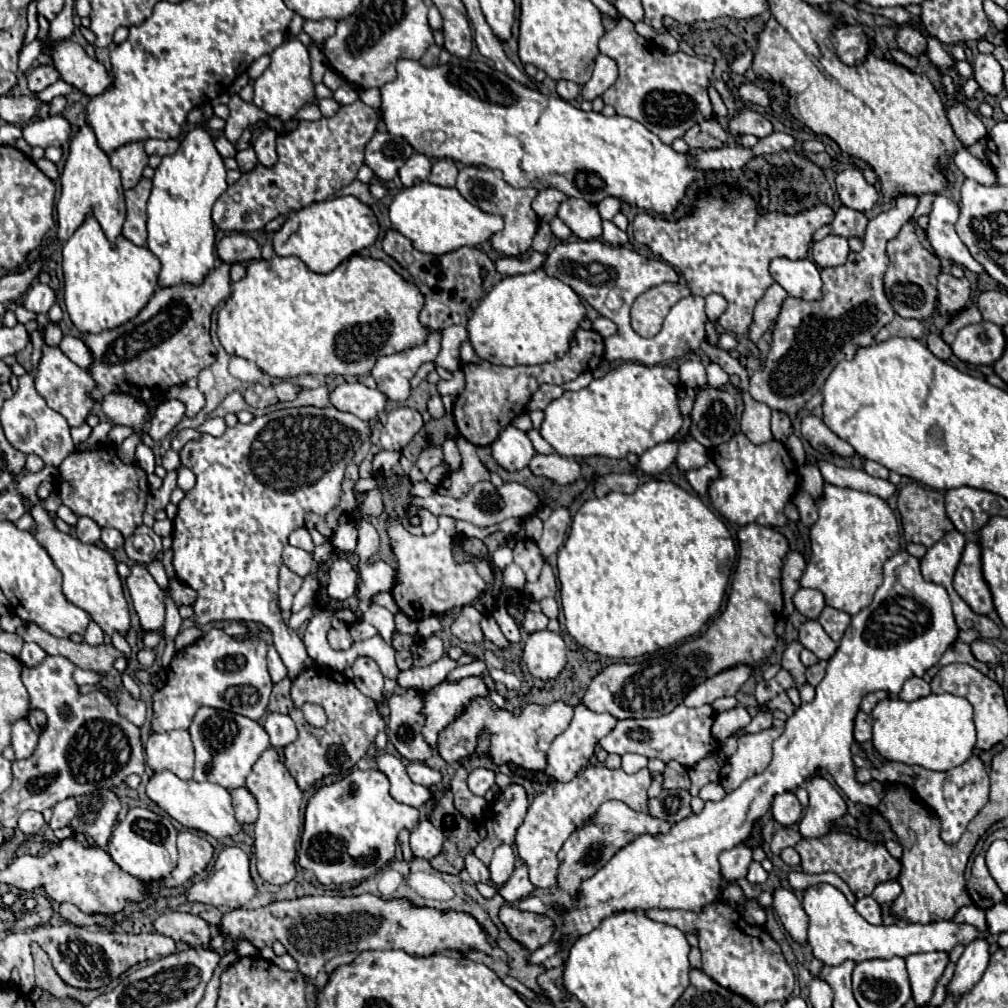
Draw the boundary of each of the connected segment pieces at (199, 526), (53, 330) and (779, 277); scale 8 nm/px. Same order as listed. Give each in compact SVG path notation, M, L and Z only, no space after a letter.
M292 407L256 417L248 425L238 423L236 427L226 429L222 437L204 433L200 439L188 441L180 451L182 465L196 473L196 485L186 491L186 497L178 503L172 551L176 577L196 591L196 601L192 605L196 623L252 621L266 625L272 631L276 651L288 667L290 679L304 671L304 659L308 655L302 639L282 621L278 607L278 569L282 565L282 549L284 543L288 543L288 535L304 527L304 517L310 511L310 505L324 505L324 513L338 505L344 469L348 461L352 461L356 449L360 449L370 435L370 421L362 421L334 407Z
M50 323L50 325L46 327L46 335L44 335L44 341L46 341L48 345L58 345L58 343L60 343L60 339L62 339L62 331L60 331L60 325L58 325L58 323Z
M776 257L770 263L770 275L778 285L782 285L792 297L816 301L822 297L822 279L816 263L808 259L788 259Z

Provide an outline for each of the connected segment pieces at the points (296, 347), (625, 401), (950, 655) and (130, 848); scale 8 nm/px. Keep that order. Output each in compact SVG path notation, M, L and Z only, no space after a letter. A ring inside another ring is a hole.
M352 255L334 271L320 275L310 271L298 257L280 257L252 261L246 277L232 283L226 305L218 311L218 339L226 353L254 361L264 373L278 379L294 375L368 375L382 355L422 345L428 329L420 323L418 313L424 307L424 295L416 285L398 275L384 261Z
M620 363L612 367L602 379L594 379L580 391L564 391L562 397L552 399L544 409L544 421L540 435L552 445L562 457L590 457L602 455L610 459L624 459L628 453L642 455L658 443L668 441L680 427L682 415L678 411L678 371L668 365L642 365L642 363Z
M956 641L956 643L952 643L952 645L948 647L948 651L942 655L942 659L940 659L932 669L928 669L928 671L922 675L922 679L924 679L924 681L932 681L932 677L936 675L936 671L938 671L940 667L944 667L944 665L950 665L950 663L968 663L968 665L972 665L974 669L978 669L980 673L984 673L984 675L988 673L986 663L978 661L978 659L972 655L970 645L966 645L966 643L962 643L962 641Z
M136 807L130 809L126 819L116 825L108 843L108 853L122 871L138 877L140 881L158 881L178 865L176 835L178 831L168 817L152 813L144 807Z

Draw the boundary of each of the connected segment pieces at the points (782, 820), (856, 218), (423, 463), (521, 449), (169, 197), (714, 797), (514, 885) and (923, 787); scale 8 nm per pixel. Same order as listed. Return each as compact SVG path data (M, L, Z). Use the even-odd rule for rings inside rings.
M786 791L786 793L774 797L774 801L772 801L772 815L774 815L774 819L780 825L790 827L790 825L794 825L794 823L800 821L800 817L802 817L802 805L800 805L800 801L796 799L794 793Z
M842 205L836 211L836 217L832 221L832 233L842 235L842 237L860 237L862 239L866 225L868 225L868 217L864 213Z
M428 447L428 449L424 449L424 451L420 453L418 461L414 463L412 471L408 473L410 481L412 481L412 483L418 483L418 481L426 479L428 471L430 471L432 467L440 465L440 463L442 463L442 447Z
M514 425L502 429L500 437L490 445L490 449L496 463L508 471L520 471L528 467L530 459L536 455L528 435L524 431L518 431Z
M206 129L190 131L174 155L162 157L162 163L154 171L152 193L148 199L148 249L162 263L158 287L184 283L200 285L216 265L212 205L226 187L222 157L214 147L214 137Z
M708 783L708 785L704 785L704 787L700 789L700 793L698 793L698 797L700 797L702 801L720 801L724 795L726 795L726 791L722 789L720 783Z
M522 863L520 867L514 869L514 875L510 877L510 881L506 885L502 885L498 891L500 895L508 901L508 903L514 903L514 901L520 901L524 897L528 897L536 887L530 883L528 879L528 867Z
M970 757L964 765L954 767L950 771L930 771L918 765L904 765L904 763L886 763L880 769L858 769L856 777L860 783L878 779L882 783L894 785L894 783L904 783L910 785L920 801L932 809L940 821L942 821L942 839L946 843L956 843L960 835L964 833L966 825L976 817L976 813L988 803L988 771L984 769L982 761L978 757Z

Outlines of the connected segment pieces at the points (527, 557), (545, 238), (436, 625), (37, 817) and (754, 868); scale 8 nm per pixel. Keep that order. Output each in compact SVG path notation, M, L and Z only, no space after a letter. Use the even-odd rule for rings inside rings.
M526 537L518 539L516 549L514 549L514 563L520 565L522 571L526 573L526 579L530 583L534 583L540 577L540 571L542 571L542 565L544 565L536 541L526 539Z
M546 221L540 223L540 229L532 241L532 249L534 251L540 251L540 253L546 253L550 249L550 241L552 241L552 231L550 231L550 225Z
M428 617L428 619L422 619L418 625L420 625L420 629L416 631L416 637L418 637L418 639L426 639L426 637L438 633L440 627L442 627L442 625L440 625L440 617Z
M36 811L22 813L20 819L18 819L18 829L20 829L24 835L36 835L44 825L46 825L46 823L44 823L42 813L36 813Z
M752 861L752 865L750 865L750 869L748 869L748 881L750 883L764 883L766 881L766 877L768 877L768 873L762 869L762 865L760 863L756 863L756 861Z

